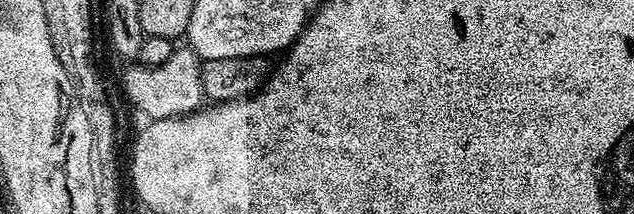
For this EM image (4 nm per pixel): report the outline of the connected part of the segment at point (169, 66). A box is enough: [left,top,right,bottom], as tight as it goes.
[123,46,205,121]

